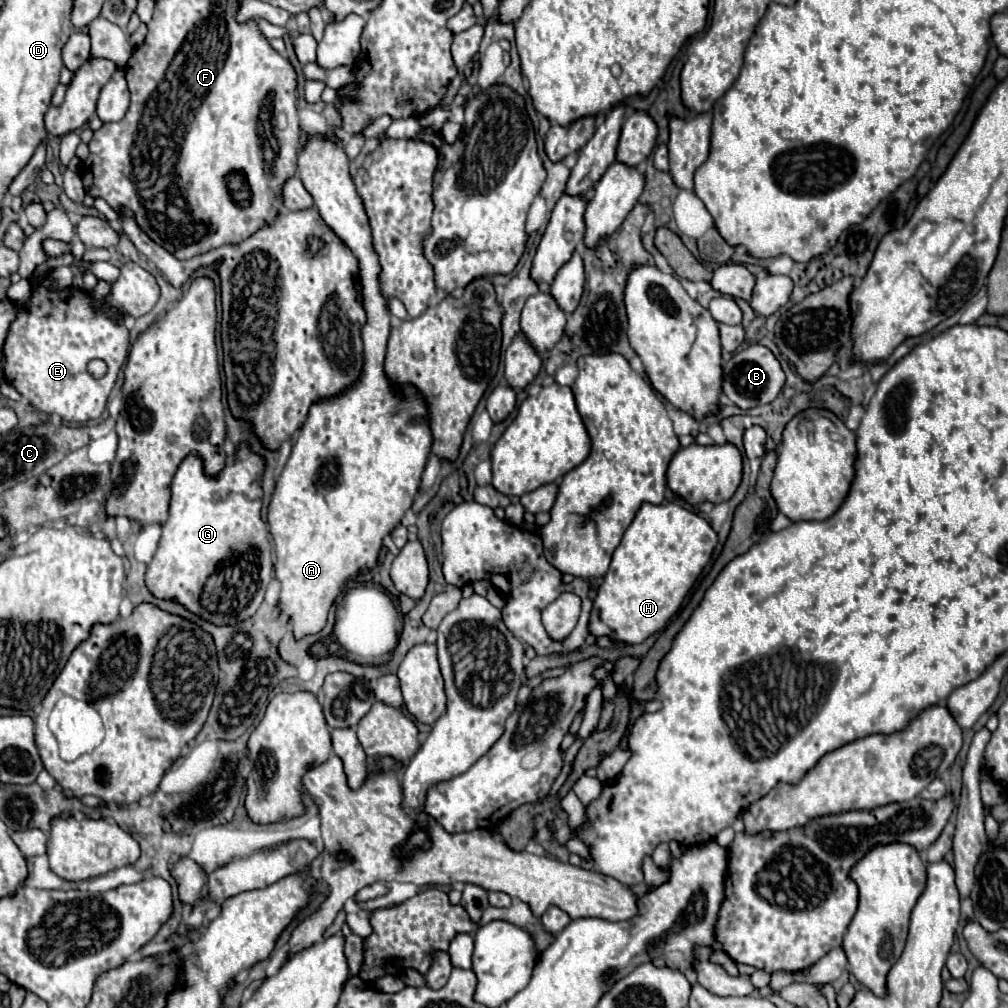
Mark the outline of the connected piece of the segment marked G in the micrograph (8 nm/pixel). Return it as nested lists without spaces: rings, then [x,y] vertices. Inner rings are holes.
[[[246,447],[236,453],[236,463],[232,467],[224,467],[216,479],[204,475],[202,461],[196,455],[188,455],[182,461],[170,487],[172,501],[168,521],[162,527],[158,551],[146,569],[146,587],[156,599],[176,601],[190,613],[204,621],[212,621],[214,625],[242,623],[258,611],[272,579],[272,549],[266,523],[260,517],[262,487],[258,485],[258,477],[262,471],[264,459],[252,455]]]

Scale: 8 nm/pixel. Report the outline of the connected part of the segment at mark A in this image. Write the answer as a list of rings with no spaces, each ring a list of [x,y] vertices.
[[[322,133],[310,135],[298,155],[298,175],[306,191],[314,197],[314,203],[322,219],[336,231],[340,239],[354,251],[360,261],[360,281],[364,293],[364,309],[368,323],[362,327],[364,339],[364,375],[360,383],[348,389],[342,397],[326,399],[310,407],[308,419],[298,431],[292,455],[284,465],[280,481],[276,483],[270,507],[268,507],[268,529],[274,539],[276,555],[276,579],[280,581],[280,613],[286,613],[294,627],[294,639],[300,641],[306,635],[314,635],[324,629],[330,607],[342,591],[342,585],[358,575],[364,567],[370,571],[378,563],[382,539],[400,525],[404,511],[410,509],[424,465],[430,455],[432,435],[428,429],[428,413],[424,401],[412,387],[394,389],[384,375],[384,353],[390,335],[390,313],[386,299],[378,289],[378,257],[372,249],[370,227],[362,201],[354,189],[354,181],[348,173],[348,157],[342,147],[328,143]]]

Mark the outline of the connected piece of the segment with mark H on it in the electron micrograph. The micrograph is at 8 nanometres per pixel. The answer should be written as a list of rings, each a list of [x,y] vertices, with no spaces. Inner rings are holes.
[[[644,503],[636,513],[632,525],[626,529],[622,543],[614,551],[610,569],[598,587],[594,609],[588,623],[590,633],[594,637],[610,637],[610,641],[614,643],[622,641],[624,645],[636,645],[654,635],[656,631],[662,631],[668,625],[668,621],[681,610],[685,597],[698,581],[704,565],[710,561],[716,541],[718,537],[712,531],[712,527],[692,511],[676,503]]]

